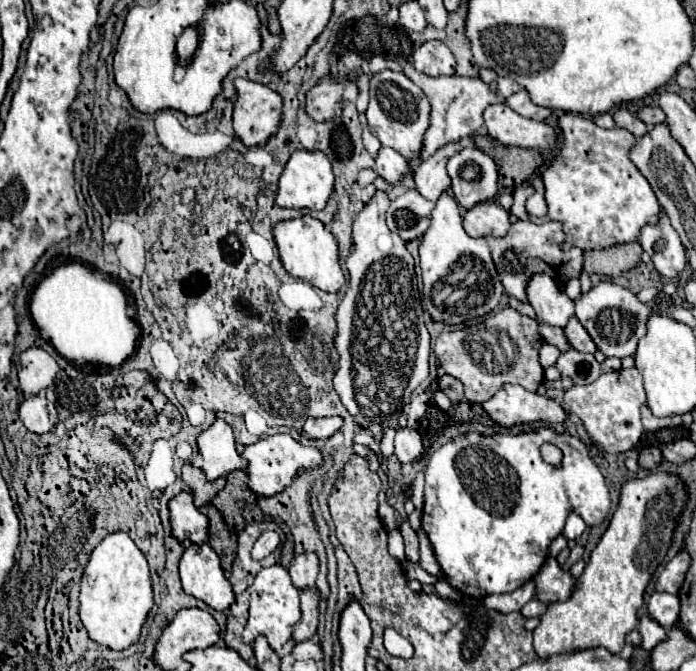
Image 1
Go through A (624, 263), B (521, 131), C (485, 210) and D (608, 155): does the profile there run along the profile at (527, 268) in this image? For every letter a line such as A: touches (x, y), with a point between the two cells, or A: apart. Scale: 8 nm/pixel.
A: touches (582, 260)
B: apart
C: touches (499, 236)
D: touches (565, 236)

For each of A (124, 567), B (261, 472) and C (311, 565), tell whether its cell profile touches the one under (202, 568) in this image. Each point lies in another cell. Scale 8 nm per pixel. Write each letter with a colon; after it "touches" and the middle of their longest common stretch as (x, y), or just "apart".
A: apart
B: apart
C: apart

